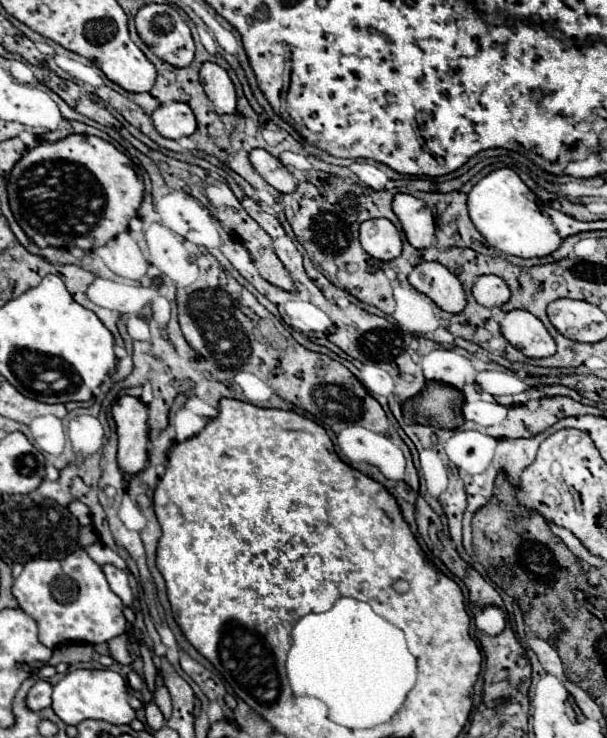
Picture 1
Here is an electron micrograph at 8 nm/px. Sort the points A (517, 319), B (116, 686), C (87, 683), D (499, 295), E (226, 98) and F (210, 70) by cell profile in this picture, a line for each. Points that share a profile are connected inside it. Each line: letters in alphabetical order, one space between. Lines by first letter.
A
B C
D
E F

